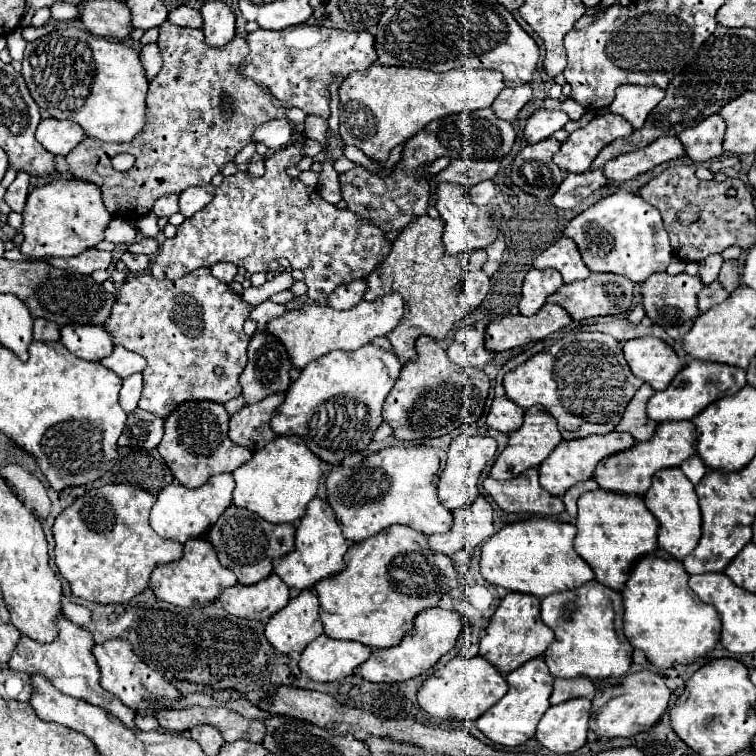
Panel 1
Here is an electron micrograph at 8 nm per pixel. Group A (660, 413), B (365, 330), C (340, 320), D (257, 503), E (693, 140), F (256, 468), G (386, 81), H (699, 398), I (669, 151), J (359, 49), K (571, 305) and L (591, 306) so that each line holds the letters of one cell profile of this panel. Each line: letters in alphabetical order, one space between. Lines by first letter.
A H
B C
D F
E
G
I
J
K L

